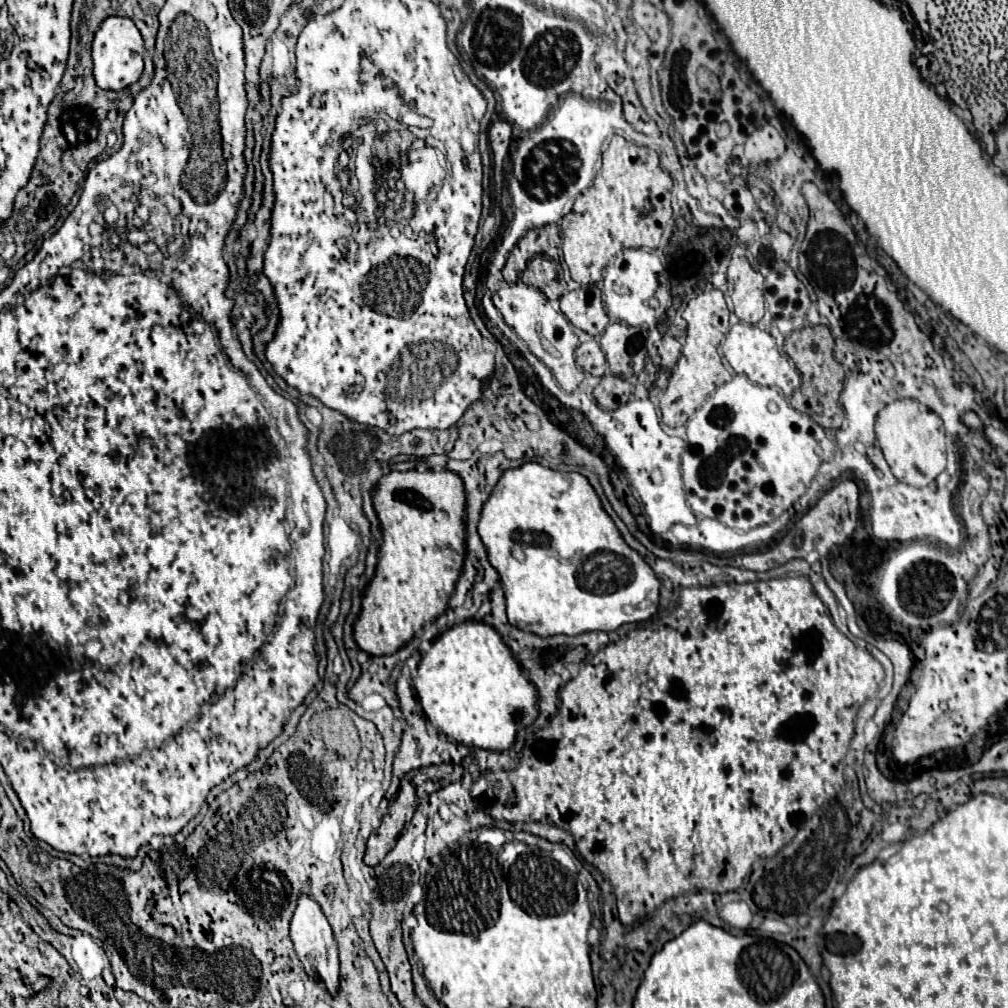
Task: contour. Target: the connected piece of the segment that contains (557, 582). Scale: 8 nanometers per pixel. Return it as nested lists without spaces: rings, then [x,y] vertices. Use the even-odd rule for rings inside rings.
[[[537,462],[507,470],[483,506],[479,536],[491,564],[501,574],[511,624],[537,636],[583,634],[591,630],[617,630],[629,622],[645,622],[659,608],[659,586],[655,572],[643,556],[629,548],[621,532],[605,512],[589,480],[579,472],[559,472]]]

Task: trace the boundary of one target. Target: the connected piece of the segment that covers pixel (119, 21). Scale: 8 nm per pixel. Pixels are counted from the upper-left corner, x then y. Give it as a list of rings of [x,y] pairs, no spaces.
[[[107,18],[95,32],[93,40],[93,74],[97,86],[103,90],[125,90],[135,84],[143,72],[143,52],[143,38],[131,18]]]

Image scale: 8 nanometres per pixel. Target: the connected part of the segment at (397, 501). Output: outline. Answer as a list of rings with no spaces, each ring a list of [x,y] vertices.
[[[391,472],[383,476],[373,492],[373,506],[381,520],[383,544],[375,576],[361,602],[361,616],[355,624],[355,642],[371,656],[397,652],[415,632],[441,616],[455,590],[465,562],[465,488],[455,472]]]

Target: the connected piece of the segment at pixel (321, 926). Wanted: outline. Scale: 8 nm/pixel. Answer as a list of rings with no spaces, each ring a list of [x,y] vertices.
[[[299,894],[297,900],[297,908],[293,912],[291,918],[291,940],[295,946],[295,952],[299,956],[299,960],[303,962],[305,972],[311,978],[319,978],[323,980],[323,984],[327,986],[327,990],[331,994],[337,992],[339,988],[339,958],[337,958],[337,942],[333,938],[333,930],[325,918],[325,914],[321,912],[319,904],[309,896],[309,894]]]

